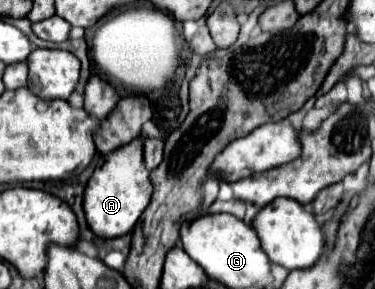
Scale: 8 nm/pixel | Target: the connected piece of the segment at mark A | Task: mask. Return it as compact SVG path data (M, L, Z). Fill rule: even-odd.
M134 138L130 144L106 154L104 164L94 170L84 190L86 220L96 236L118 238L134 228L136 220L140 218L152 196L150 178L148 178L150 172L146 168L150 170L158 168L158 164L162 162L162 154L164 154L164 142L158 138L146 138L146 140ZM144 144L152 144L152 146L144 146ZM144 152L154 152L154 156L146 156L146 166L144 166Z

